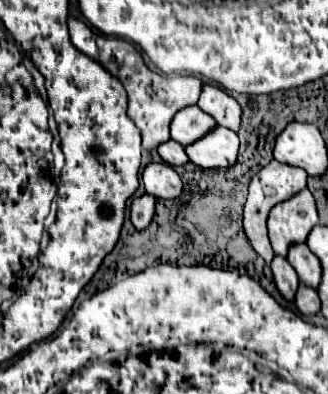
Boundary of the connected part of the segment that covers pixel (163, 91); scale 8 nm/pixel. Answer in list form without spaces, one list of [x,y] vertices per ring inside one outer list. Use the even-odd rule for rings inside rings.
[[[70,18],[70,40],[72,44],[86,56],[100,62],[110,74],[118,76],[128,92],[128,116],[134,120],[134,124],[142,130],[142,146],[144,148],[156,148],[158,144],[166,142],[170,138],[170,122],[174,114],[190,104],[198,102],[202,80],[196,76],[162,76],[152,72],[146,64],[142,54],[136,50],[136,46],[122,38],[102,36],[96,34],[98,30],[90,28],[88,24]]]

